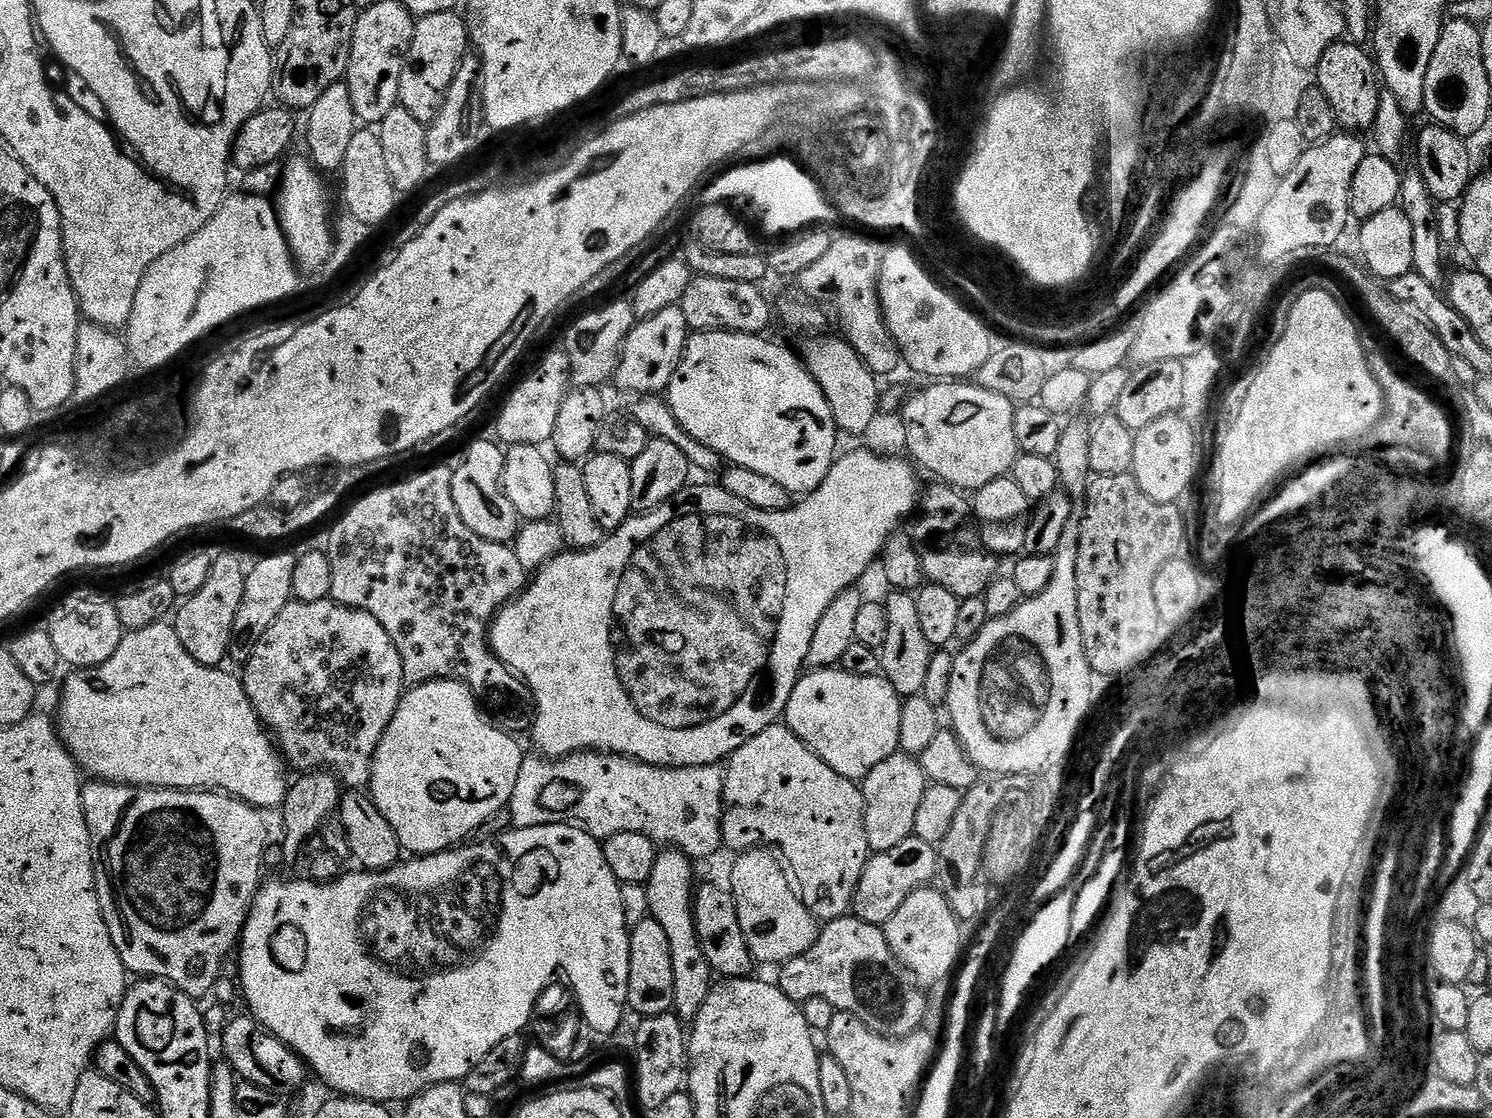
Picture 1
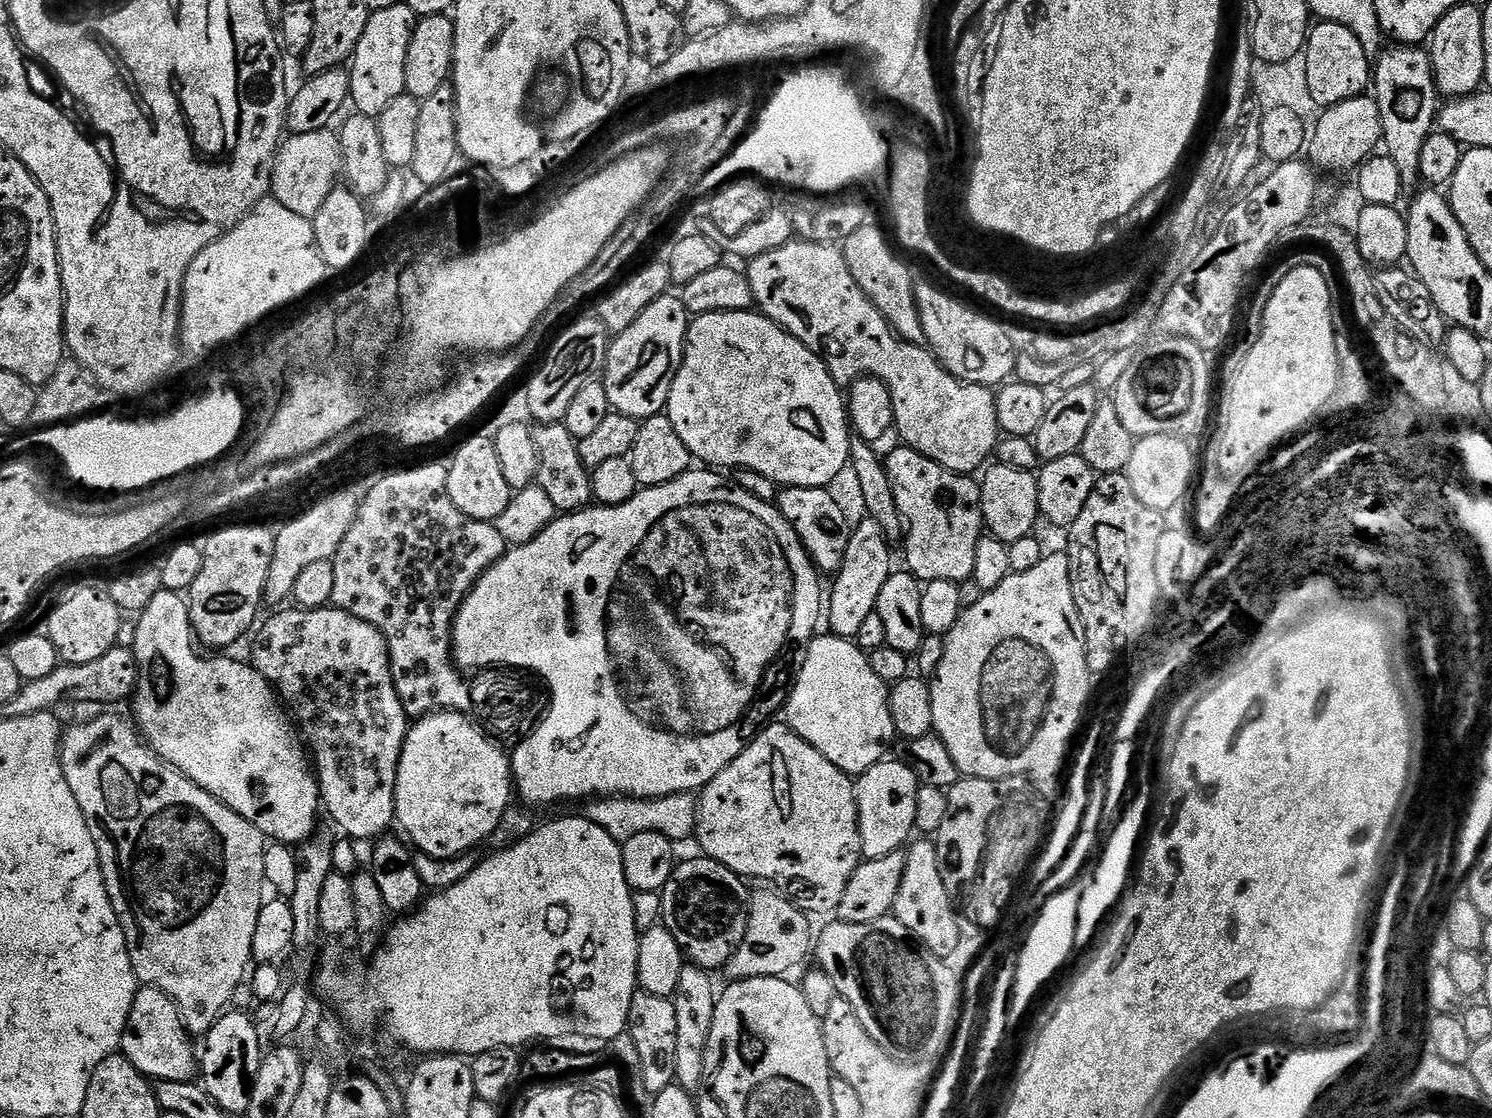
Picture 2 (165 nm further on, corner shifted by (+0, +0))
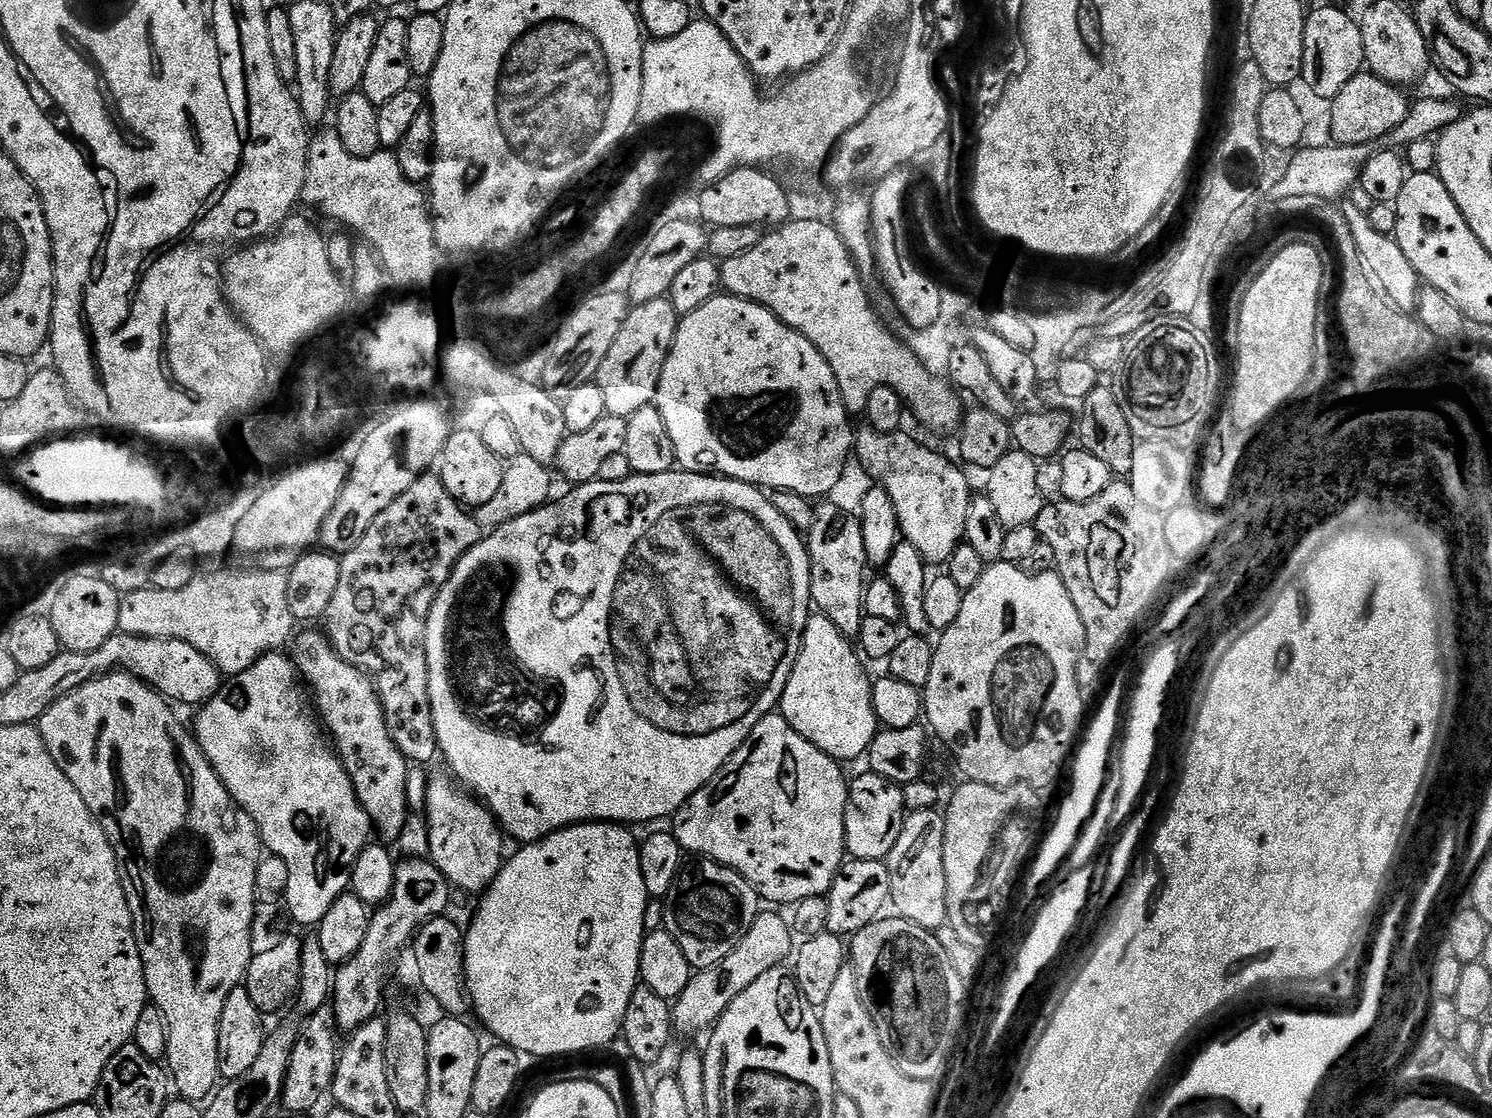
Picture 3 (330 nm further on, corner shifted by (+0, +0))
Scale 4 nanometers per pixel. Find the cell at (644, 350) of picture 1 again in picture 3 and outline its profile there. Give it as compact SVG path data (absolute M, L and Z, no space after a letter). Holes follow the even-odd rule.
M667 298L635 305L624 320L610 354L602 362L594 383L602 386L602 395L609 416L631 417L656 399L658 382L666 366L666 358L676 337L678 317Z

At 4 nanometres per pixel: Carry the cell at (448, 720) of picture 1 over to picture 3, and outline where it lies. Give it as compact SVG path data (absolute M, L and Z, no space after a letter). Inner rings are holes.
M443 775L434 777L424 792L424 808L428 811L427 855L453 889L483 894L504 864L501 849L505 833L490 809L461 788L451 775Z

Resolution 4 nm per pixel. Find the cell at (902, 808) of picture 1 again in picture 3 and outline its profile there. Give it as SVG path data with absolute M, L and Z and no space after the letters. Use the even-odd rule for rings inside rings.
M865 771L865 776L860 776L855 781L851 781L848 790L848 805L846 806L846 822L844 823L844 847L847 855L854 860L884 860L890 854L890 850L894 850L894 842L898 842L898 834L902 834L902 826L904 825L904 817L906 809L904 806L904 790L899 784L892 784L886 778L875 776L872 771Z

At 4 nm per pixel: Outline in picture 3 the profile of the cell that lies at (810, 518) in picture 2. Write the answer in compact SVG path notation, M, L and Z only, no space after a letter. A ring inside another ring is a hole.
M817 503L812 525L806 533L806 555L812 567L810 590L815 609L830 618L844 636L857 637L864 617L864 568L869 567L859 519L832 503Z

